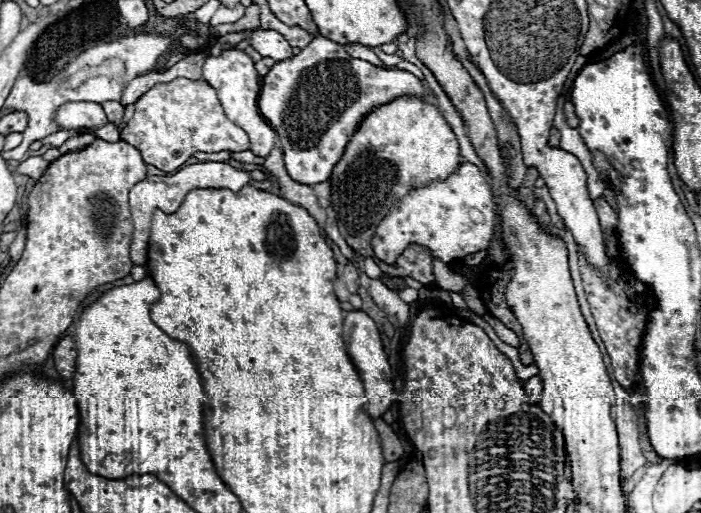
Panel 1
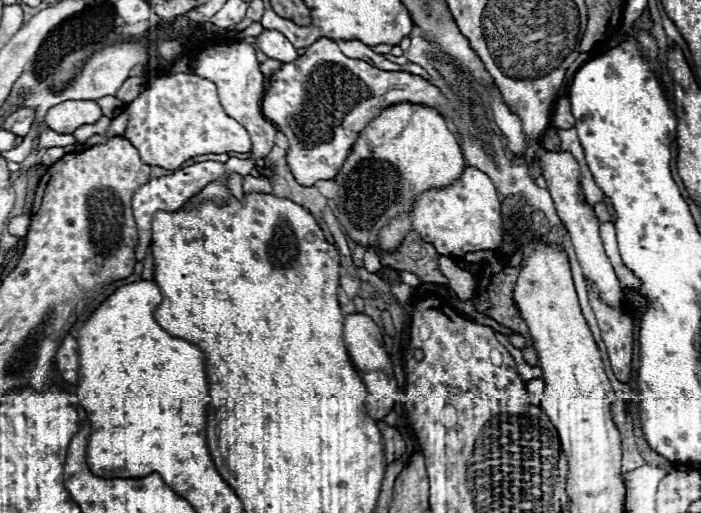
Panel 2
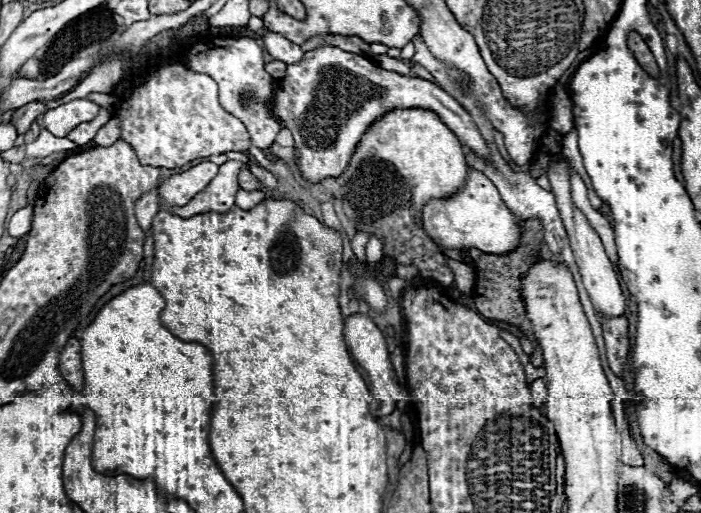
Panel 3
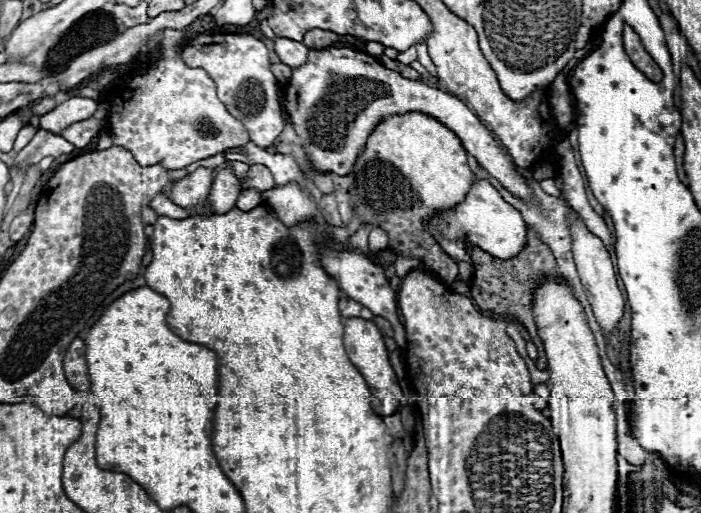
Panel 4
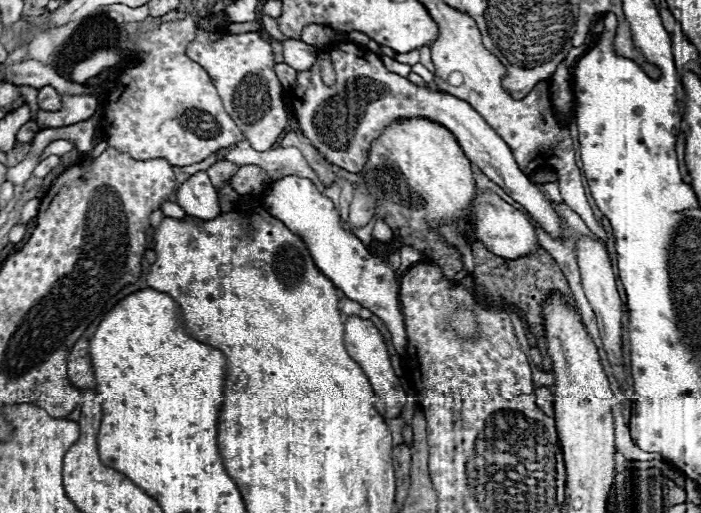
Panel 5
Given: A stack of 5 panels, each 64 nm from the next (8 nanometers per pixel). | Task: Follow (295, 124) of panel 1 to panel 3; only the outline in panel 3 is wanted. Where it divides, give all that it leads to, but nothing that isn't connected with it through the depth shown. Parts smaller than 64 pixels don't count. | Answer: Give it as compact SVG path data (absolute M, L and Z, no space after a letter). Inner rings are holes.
M334 46L312 48L296 66L288 66L286 74L278 78L272 98L272 114L292 132L296 142L296 168L310 184L340 176L348 168L360 136L376 118L396 108L424 108L436 112L466 148L484 158L490 156L470 114L440 86L418 76L402 76L384 70L366 56L348 54Z

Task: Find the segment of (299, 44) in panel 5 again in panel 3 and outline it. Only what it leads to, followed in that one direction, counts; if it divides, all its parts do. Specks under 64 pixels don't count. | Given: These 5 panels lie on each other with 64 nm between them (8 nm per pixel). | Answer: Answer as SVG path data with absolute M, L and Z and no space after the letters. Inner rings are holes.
M268 32L262 36L262 42L264 42L264 48L268 50L268 54L272 54L276 60L286 62L286 64L296 64L304 56L302 48L296 46L294 42L290 42L288 38L284 38L282 34Z

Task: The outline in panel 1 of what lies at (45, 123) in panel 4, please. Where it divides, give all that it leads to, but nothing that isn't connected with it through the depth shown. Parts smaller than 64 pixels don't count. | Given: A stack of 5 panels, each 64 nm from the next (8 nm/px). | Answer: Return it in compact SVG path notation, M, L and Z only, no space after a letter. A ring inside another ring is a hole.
M70 102L64 104L58 112L56 112L56 122L64 128L64 130L72 130L72 128L100 128L104 126L106 114L102 110L100 104L94 102Z

